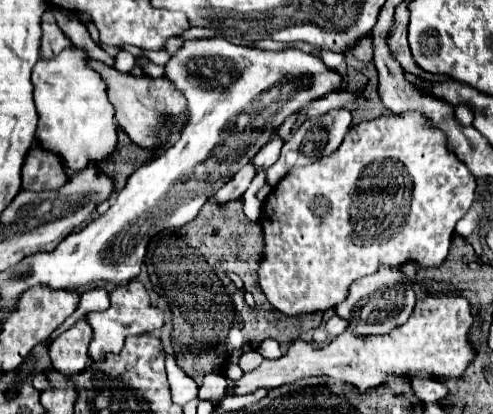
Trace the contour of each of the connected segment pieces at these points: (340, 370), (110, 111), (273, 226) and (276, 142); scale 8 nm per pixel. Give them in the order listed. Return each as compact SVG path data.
M429 295L429 297L417 301L417 307L411 313L411 317L407 319L407 323L403 323L403 327L397 327L395 331L391 331L391 335L359 337L359 335L355 335L353 331L347 329L345 333L335 337L323 349L313 349L311 343L305 343L305 341L293 341L289 345L289 351L283 357L273 359L273 361L265 359L257 369L249 371L241 379L237 379L233 383L233 387L227 387L223 397L227 397L227 395L249 395L249 393L255 393L257 389L275 389L275 387L281 387L283 383L293 383L293 381L299 381L303 377L339 379L339 381L353 385L361 393L387 383L387 377L393 377L393 375L397 375L397 377L407 375L407 377L421 377L421 379L435 379L435 377L461 379L461 375L465 373L469 363L475 359L475 349L473 349L473 343L469 341L471 325L473 325L471 305L465 297L459 297L459 295Z
M67 47L53 59L39 59L31 73L34 103L39 115L39 125L35 131L37 143L41 149L55 153L65 169L81 171L89 163L99 163L113 155L117 149L117 123L115 123L115 107L107 99L107 85L101 75L89 67L89 55L81 47Z
M405 113L405 115L393 115L393 117L377 117L371 121L363 119L355 125L351 125L349 133L345 135L345 141L341 143L341 147L333 155L319 159L311 165L305 165L305 167L295 167L295 171L289 171L279 181L279 185L269 193L269 197L263 201L263 209L261 209L261 217L259 217L259 225L263 229L263 261L261 261L259 271L257 271L259 285L261 285L267 301L277 311L281 311L285 315L305 315L305 313L325 313L325 311L337 307L339 303L343 303L343 299L347 297L347 287L353 281L357 281L359 277L375 273L379 269L379 265L401 267L403 263L413 261L425 269L439 267L449 253L455 223L469 211L473 197L475 197L475 177L457 159L457 155L447 149L447 141L445 141L443 131L431 127L423 115Z
M273 137L267 145L263 145L261 147L261 151L251 159L251 163L253 163L253 167L259 171L259 169L267 169L267 167L271 167L273 163L275 163L275 159L279 157L279 151L281 151L281 145L283 145L283 141L279 139L279 137Z

